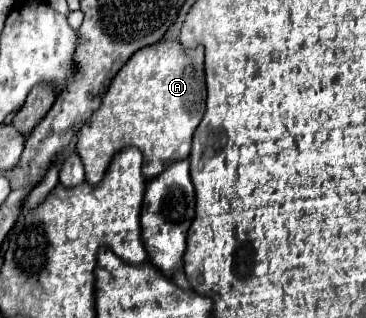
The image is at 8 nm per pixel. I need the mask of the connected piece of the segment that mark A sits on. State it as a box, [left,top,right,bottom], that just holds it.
[77,40,205,184]

